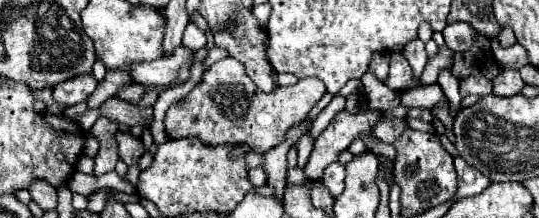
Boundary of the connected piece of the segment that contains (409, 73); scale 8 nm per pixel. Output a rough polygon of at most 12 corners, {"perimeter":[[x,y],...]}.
{"perimeter":[[393,54],[385,84],[395,92],[421,86],[403,54]]}

